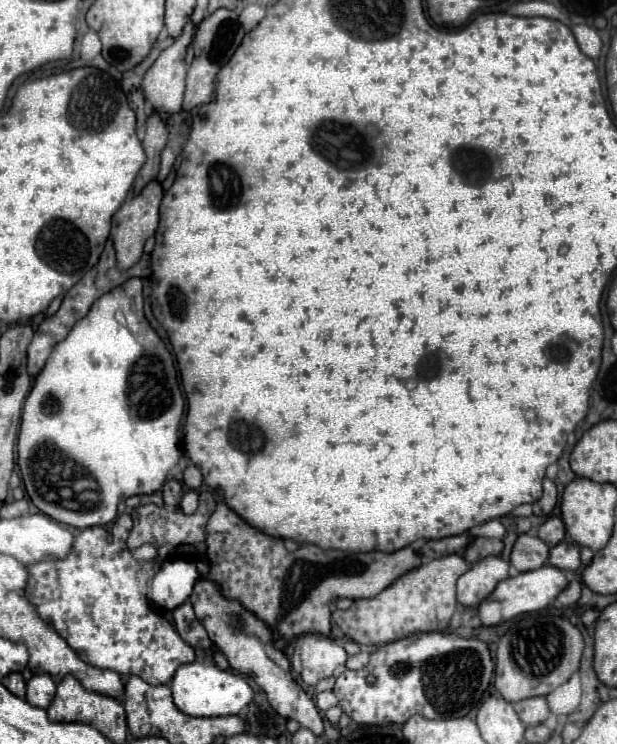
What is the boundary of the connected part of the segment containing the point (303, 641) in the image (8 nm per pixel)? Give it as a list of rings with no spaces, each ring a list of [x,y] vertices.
[[[317,634],[299,636],[303,672],[301,678],[305,684],[317,684],[323,678],[329,678],[333,670],[347,662],[347,652],[341,644],[331,638]]]

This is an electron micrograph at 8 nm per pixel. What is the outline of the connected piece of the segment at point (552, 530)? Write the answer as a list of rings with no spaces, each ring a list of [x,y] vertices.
[[[551,516],[549,520],[545,520],[539,526],[539,538],[543,538],[543,542],[547,542],[549,546],[557,546],[565,540],[565,524],[559,516]]]

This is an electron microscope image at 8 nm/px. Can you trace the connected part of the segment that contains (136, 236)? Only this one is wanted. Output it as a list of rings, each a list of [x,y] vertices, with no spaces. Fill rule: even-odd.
[[[149,182],[149,184],[143,188],[143,192],[141,192],[139,196],[129,198],[129,200],[117,210],[117,214],[115,214],[115,218],[113,218],[111,238],[113,238],[113,244],[115,244],[117,268],[119,268],[119,270],[129,270],[133,264],[139,262],[147,238],[153,236],[155,230],[157,230],[161,198],[163,198],[161,184],[159,184],[159,182]]]

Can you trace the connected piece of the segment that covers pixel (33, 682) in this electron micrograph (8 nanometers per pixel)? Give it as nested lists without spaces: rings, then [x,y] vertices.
[[[49,674],[33,676],[27,682],[27,702],[31,702],[33,706],[49,708],[53,696],[55,696],[55,682]]]

